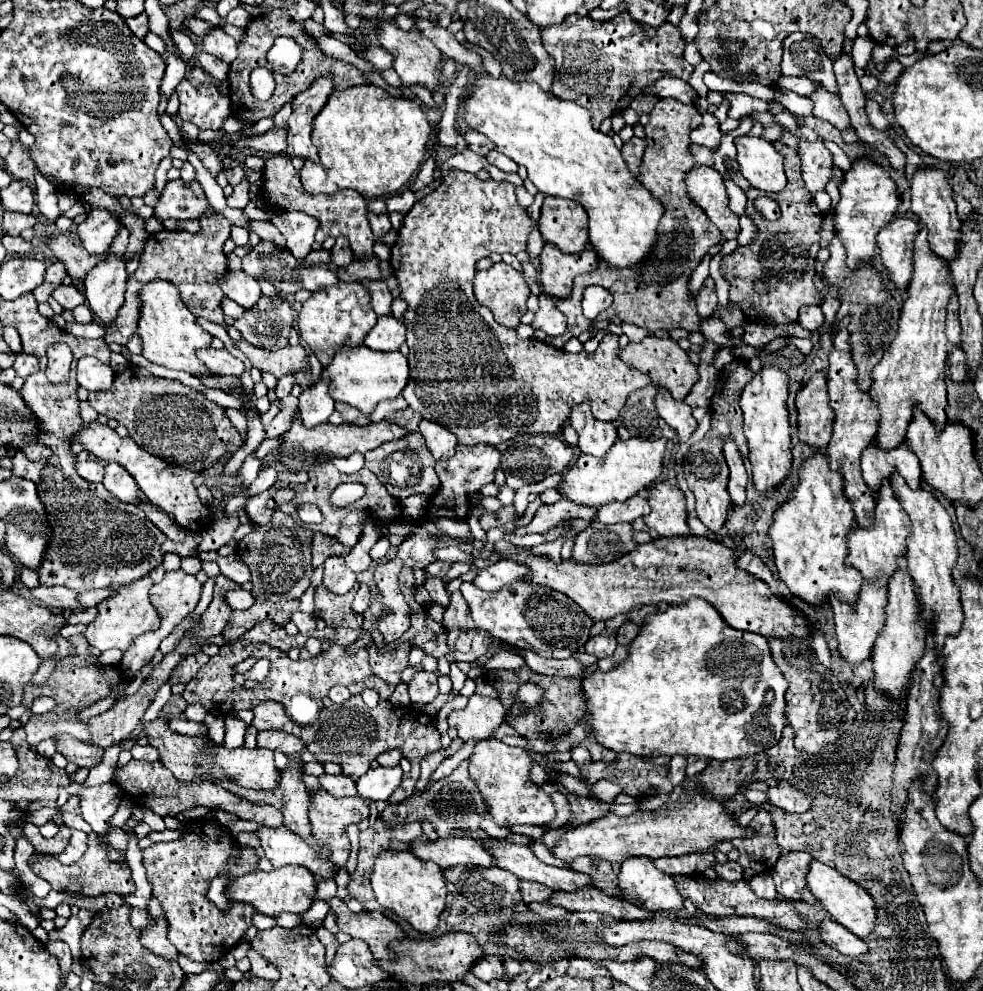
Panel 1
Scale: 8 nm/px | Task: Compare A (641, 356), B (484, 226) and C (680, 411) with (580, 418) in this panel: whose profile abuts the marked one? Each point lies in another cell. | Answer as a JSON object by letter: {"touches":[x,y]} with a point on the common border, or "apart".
{"A":"apart","B":{"touches":[591,412]},"C":"apart"}

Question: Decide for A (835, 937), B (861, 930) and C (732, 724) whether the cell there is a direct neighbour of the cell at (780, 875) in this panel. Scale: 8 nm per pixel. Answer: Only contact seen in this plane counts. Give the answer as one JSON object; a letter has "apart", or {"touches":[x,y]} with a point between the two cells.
{"A":"apart","B":{"touches":[806,884]},"C":"apart"}

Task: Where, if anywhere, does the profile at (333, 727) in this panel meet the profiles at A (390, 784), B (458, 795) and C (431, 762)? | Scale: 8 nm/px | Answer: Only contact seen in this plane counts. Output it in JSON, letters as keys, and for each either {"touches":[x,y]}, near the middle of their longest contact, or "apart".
{"A":{"touches":[397,788]},"B":{"touches":[401,800]},"C":{"touches":[419,767]}}

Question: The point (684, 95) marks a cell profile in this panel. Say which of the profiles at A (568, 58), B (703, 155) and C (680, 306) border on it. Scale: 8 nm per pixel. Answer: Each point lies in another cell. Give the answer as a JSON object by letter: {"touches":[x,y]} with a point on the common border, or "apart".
{"A":{"touches":[661,78]},"B":"apart","C":{"touches":[677,99]}}

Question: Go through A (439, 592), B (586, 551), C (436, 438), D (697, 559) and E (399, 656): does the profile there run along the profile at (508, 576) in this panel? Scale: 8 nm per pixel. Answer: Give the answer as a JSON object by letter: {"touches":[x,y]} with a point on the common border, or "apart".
{"A":"apart","B":"apart","C":"apart","D":{"touches":[519,563]},"E":"apart"}

